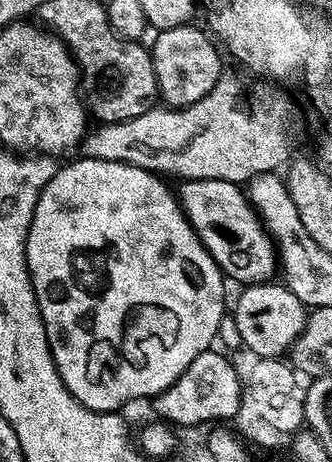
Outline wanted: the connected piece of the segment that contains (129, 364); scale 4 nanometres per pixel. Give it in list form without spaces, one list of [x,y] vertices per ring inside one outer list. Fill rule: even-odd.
[[[83,156],[79,162],[70,162],[67,166],[59,165],[55,169],[52,180],[48,180],[48,184],[40,192],[35,218],[28,228],[26,263],[30,269],[32,288],[58,375],[64,380],[68,392],[72,392],[72,396],[80,400],[80,404],[93,410],[118,412],[123,409],[121,406],[128,405],[133,398],[150,400],[164,393],[186,371],[188,364],[196,360],[200,352],[215,345],[214,337],[222,326],[222,313],[225,310],[227,313],[228,310],[227,283],[222,270],[214,263],[214,257],[204,248],[204,244],[198,239],[198,233],[186,219],[186,213],[182,210],[181,201],[176,197],[175,191],[173,194],[162,182],[165,181],[159,175],[127,162],[96,160]]]

